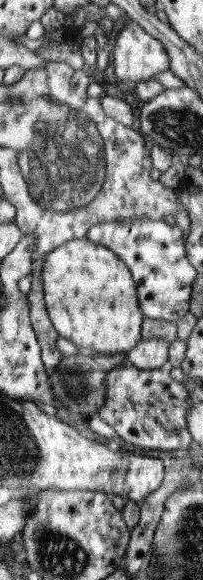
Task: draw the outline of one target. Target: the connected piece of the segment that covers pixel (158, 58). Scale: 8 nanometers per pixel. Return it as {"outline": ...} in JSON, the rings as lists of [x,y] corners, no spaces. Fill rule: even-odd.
{"outline":[[[135,21],[119,29],[112,52],[117,78],[130,85],[171,68],[162,43]]]}

